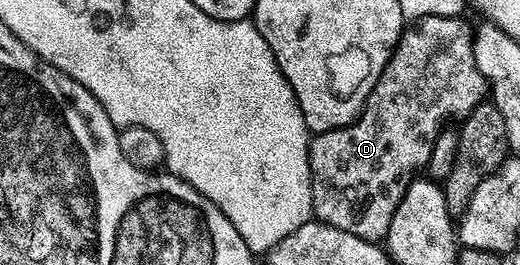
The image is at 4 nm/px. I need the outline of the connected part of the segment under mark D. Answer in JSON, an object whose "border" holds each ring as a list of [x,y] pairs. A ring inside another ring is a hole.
{"border":[[[426,16],[425,18],[415,19],[405,29],[404,33],[401,34],[400,39],[396,41],[396,45],[393,46],[392,54],[388,57],[386,68],[382,72],[382,76],[378,76],[376,87],[372,89],[368,99],[364,101],[364,109],[360,111],[360,115],[356,117],[356,121],[337,130],[322,132],[321,134],[315,135],[309,141],[308,163],[310,164],[310,172],[312,173],[312,213],[319,221],[330,224],[334,228],[342,228],[342,232],[350,232],[367,242],[379,243],[381,240],[387,239],[390,220],[394,220],[394,212],[398,208],[398,204],[402,200],[406,188],[413,182],[417,172],[423,171],[427,167],[428,161],[430,160],[430,152],[434,148],[434,140],[440,134],[445,123],[447,123],[444,121],[447,118],[456,118],[455,120],[463,119],[479,102],[485,101],[490,87],[487,80],[482,76],[482,72],[478,72],[476,61],[474,60],[474,48],[472,47],[473,27],[471,25],[468,27],[462,19],[463,17],[460,16],[455,18],[451,18],[450,16]]]}

